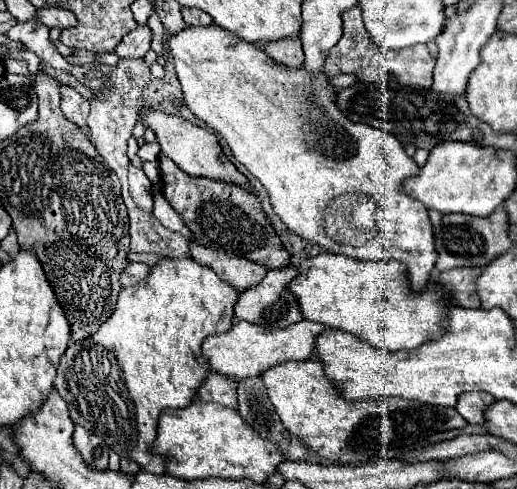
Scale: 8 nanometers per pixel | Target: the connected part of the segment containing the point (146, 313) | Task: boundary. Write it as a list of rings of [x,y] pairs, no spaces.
[[[192,257],[162,259],[156,267],[150,267],[150,275],[134,289],[122,289],[116,307],[108,317],[108,325],[100,325],[96,339],[70,343],[60,359],[54,387],[68,403],[72,421],[102,437],[118,455],[134,459],[144,471],[164,473],[164,459],[150,451],[156,439],[158,415],[168,407],[190,405],[196,385],[208,375],[204,359],[198,355],[200,345],[208,335],[232,327],[232,307],[236,299],[238,291],[230,283],[220,279],[210,267],[196,263]]]

